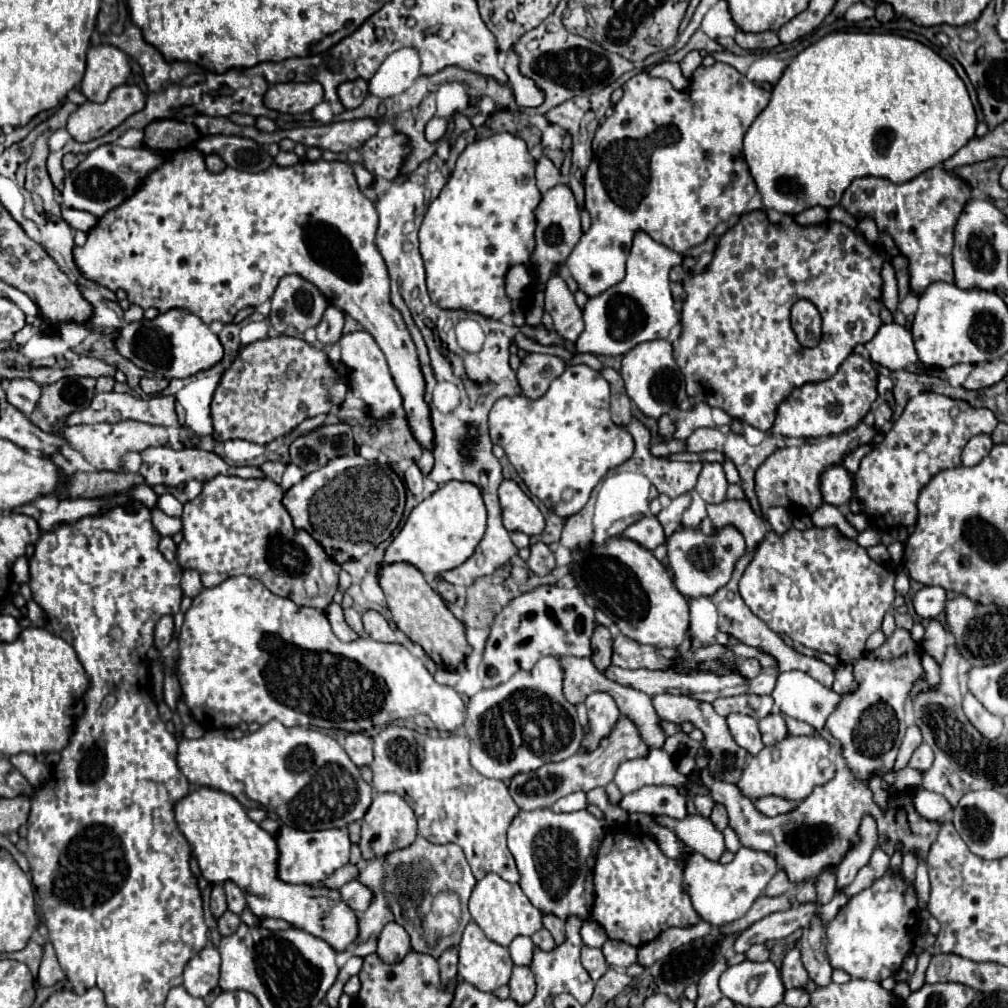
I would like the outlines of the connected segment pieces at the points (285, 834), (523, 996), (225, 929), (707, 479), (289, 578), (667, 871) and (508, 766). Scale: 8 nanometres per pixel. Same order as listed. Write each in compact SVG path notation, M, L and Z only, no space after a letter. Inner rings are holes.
M281 826L277 832L277 876L287 884L319 884L329 878L337 868L349 862L349 834L347 828L329 828L305 832L289 826Z
M513 966L511 974L511 1000L517 1004L527 1004L535 996L535 978L527 966Z
M225 912L219 920L217 920L217 924L219 924L219 934L221 936L231 936L233 932L237 932L237 926L241 924L241 920L239 920L239 916L237 914L233 914L233 912Z
M719 462L703 464L695 490L707 504L721 504L721 500L725 500L727 486L729 484L725 480L725 472Z
M215 476L203 484L203 492L183 508L183 542L177 548L177 562L183 570L197 570L205 588L217 586L229 576L245 574L263 582L273 594L293 600L297 606L325 610L339 588L341 566L325 556L323 548L305 532L295 532L293 520L281 504L283 488L267 478L245 480L237 476Z
M623 826L607 830L593 868L595 906L591 918L599 922L611 940L643 946L671 926L697 924L699 916L683 888L681 862L661 854L649 836L633 834Z
M543 656L531 670L519 670L507 684L477 692L467 704L465 734L471 742L471 764L487 778L507 780L521 772L531 772L549 762L561 762L581 750L583 728L577 716L577 708L569 704L561 690L563 674L557 658Z

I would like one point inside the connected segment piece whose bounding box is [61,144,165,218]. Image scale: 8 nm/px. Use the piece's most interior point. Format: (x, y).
(111, 173)

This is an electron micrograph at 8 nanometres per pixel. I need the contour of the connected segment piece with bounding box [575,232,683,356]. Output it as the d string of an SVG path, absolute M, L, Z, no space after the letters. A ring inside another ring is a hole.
M639 232L627 258L627 274L623 282L611 286L587 302L583 310L585 330L575 342L575 350L579 354L589 352L597 356L621 356L641 342L667 338L669 330L679 322L679 314L671 296L669 270L681 262L681 254Z

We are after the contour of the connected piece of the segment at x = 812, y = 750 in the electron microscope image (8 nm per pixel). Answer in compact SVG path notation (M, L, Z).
M787 736L775 748L763 748L751 758L737 786L749 800L757 800L757 796L785 796L785 800L799 802L807 798L815 786L821 786L835 776L837 756L837 748L821 736Z

